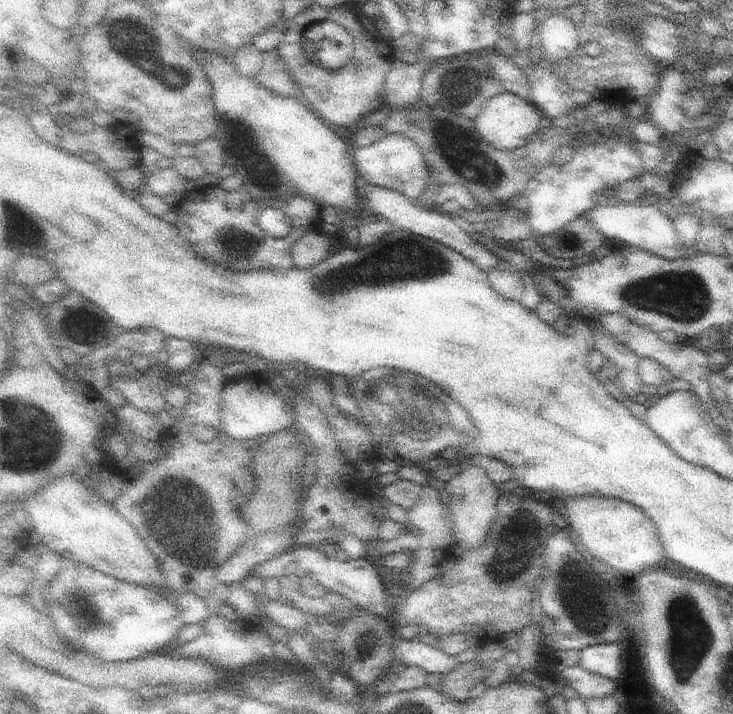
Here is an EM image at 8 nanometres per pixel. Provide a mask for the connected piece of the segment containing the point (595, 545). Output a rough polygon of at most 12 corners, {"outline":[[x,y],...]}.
{"outline":[[570,496],[596,557],[640,574],[669,565],[650,516],[620,498]]}

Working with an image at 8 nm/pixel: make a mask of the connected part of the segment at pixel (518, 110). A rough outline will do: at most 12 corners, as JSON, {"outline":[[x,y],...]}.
{"outline":[[500,92],[473,119],[482,140],[523,147],[545,124],[532,101]]}

